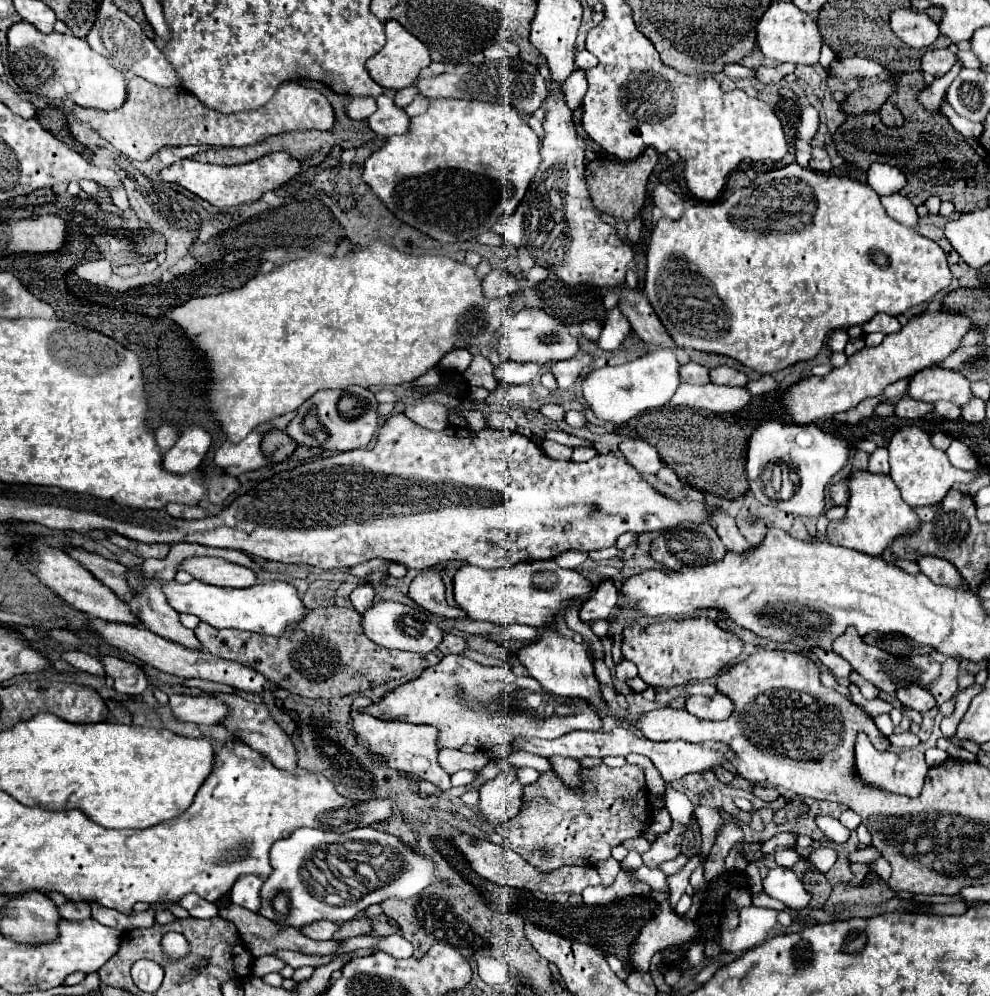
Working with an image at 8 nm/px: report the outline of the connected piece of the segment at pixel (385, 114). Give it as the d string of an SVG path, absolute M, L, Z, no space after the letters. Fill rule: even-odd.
M378 96L378 110L368 118L370 128L378 136L394 136L394 134L406 134L410 126L410 118L402 108L394 108L392 98Z

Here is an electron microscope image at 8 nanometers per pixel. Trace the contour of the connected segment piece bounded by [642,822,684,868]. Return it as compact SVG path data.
M672 822L670 832L660 834L658 840L650 846L650 850L642 854L644 864L650 868L656 868L660 862L676 858L682 852L682 838L684 838L684 826L678 822Z

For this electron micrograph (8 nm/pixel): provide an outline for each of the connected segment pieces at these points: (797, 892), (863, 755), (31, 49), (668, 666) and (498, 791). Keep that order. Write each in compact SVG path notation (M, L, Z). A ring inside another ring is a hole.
M776 866L768 872L768 876L764 878L764 892L770 898L786 902L786 906L794 910L802 910L810 906L812 900L802 880L790 868L782 868L782 866Z
M858 734L858 740L856 740L856 766L862 780L904 796L918 796L928 772L924 754L920 750L914 748L914 750L898 750L898 752L892 752L892 750L878 752L872 746L872 742L866 740L864 734Z
M16 22L8 28L8 66L14 82L32 94L46 98L70 98L74 104L82 108L94 110L114 110L120 108L126 100L126 78L120 70L116 70L104 56L96 54L86 40L70 36L70 34L42 34L28 22Z
M688 616L684 620L662 620L646 628L638 624L624 628L622 654L638 666L638 674L646 684L674 688L716 676L720 668L742 654L742 640L732 632L724 632L704 616Z
M512 768L480 788L478 814L492 826L500 826L520 812L520 804L522 784L516 780L516 768Z

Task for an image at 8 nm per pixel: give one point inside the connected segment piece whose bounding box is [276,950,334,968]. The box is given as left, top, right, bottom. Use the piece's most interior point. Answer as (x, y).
(292, 958)

